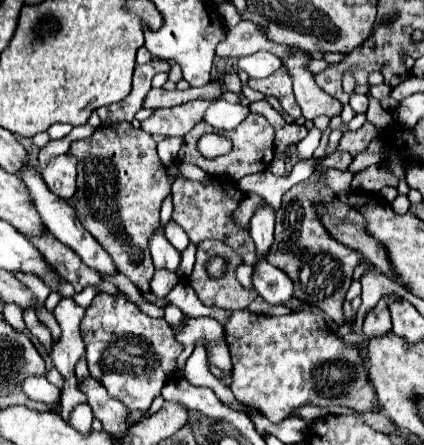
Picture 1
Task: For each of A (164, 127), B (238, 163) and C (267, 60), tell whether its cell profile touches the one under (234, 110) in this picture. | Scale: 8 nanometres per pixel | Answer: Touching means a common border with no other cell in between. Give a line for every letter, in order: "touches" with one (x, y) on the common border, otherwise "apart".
A: touches (205, 110)
B: touches (236, 125)
C: apart

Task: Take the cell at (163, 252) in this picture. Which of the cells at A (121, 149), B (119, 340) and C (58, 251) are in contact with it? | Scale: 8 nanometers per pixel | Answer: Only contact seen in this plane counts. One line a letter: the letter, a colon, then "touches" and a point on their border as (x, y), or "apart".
A: touches (148, 247)
B: apart
C: apart

